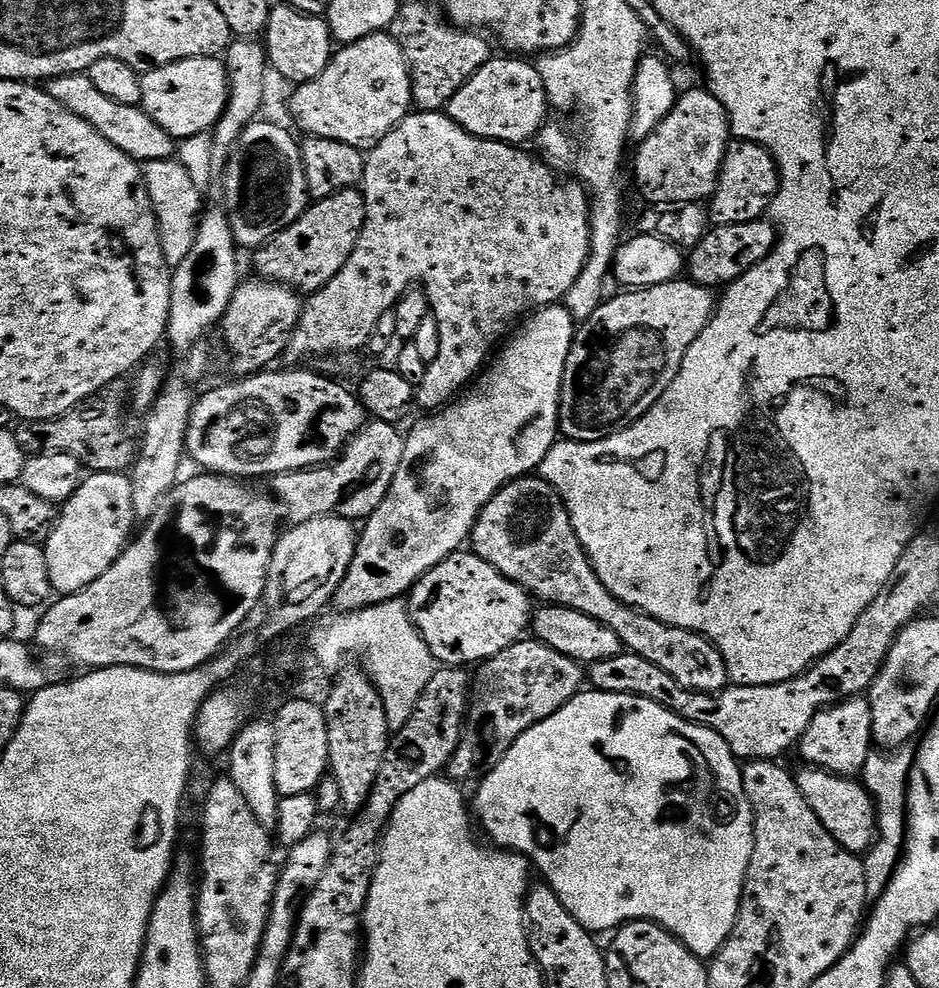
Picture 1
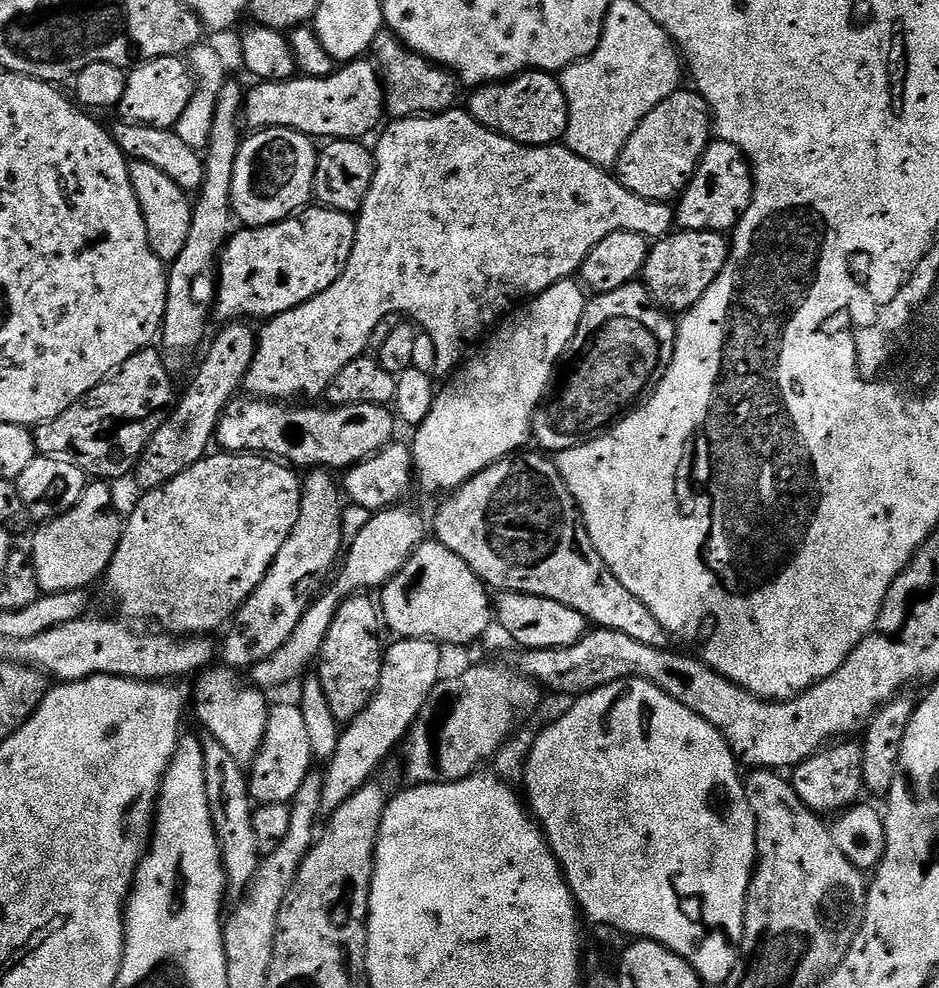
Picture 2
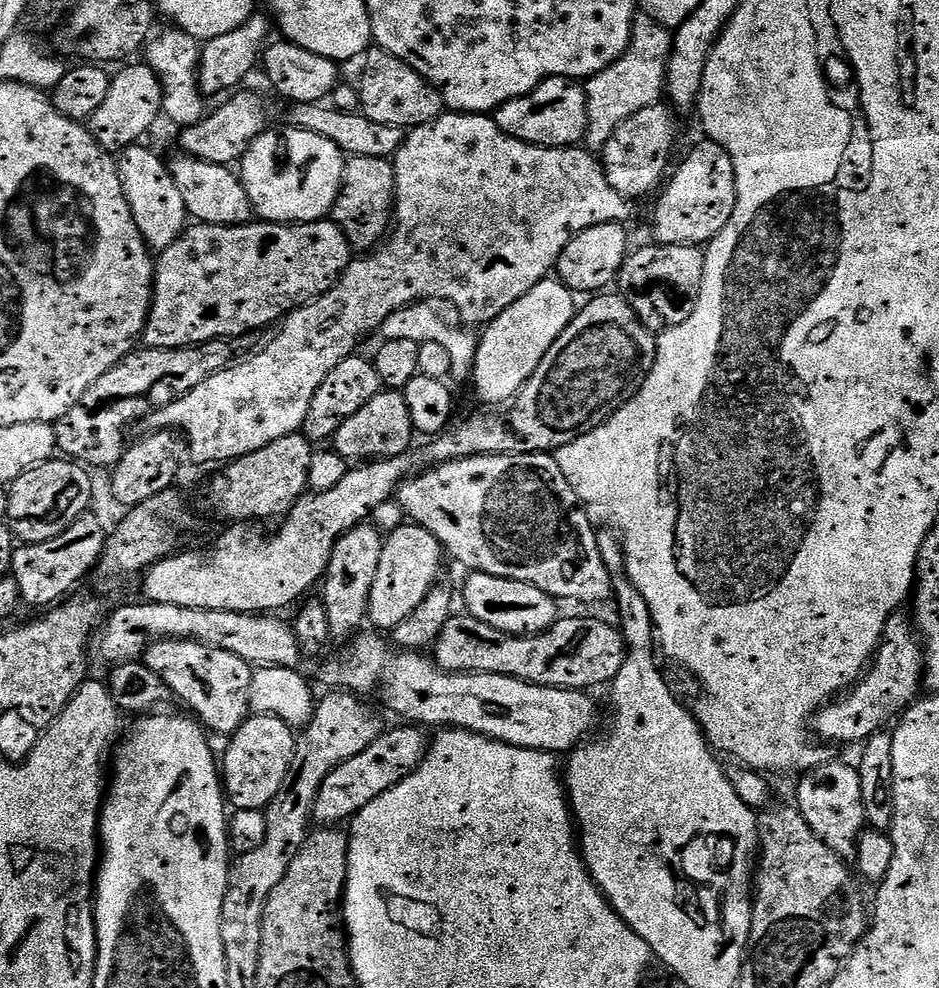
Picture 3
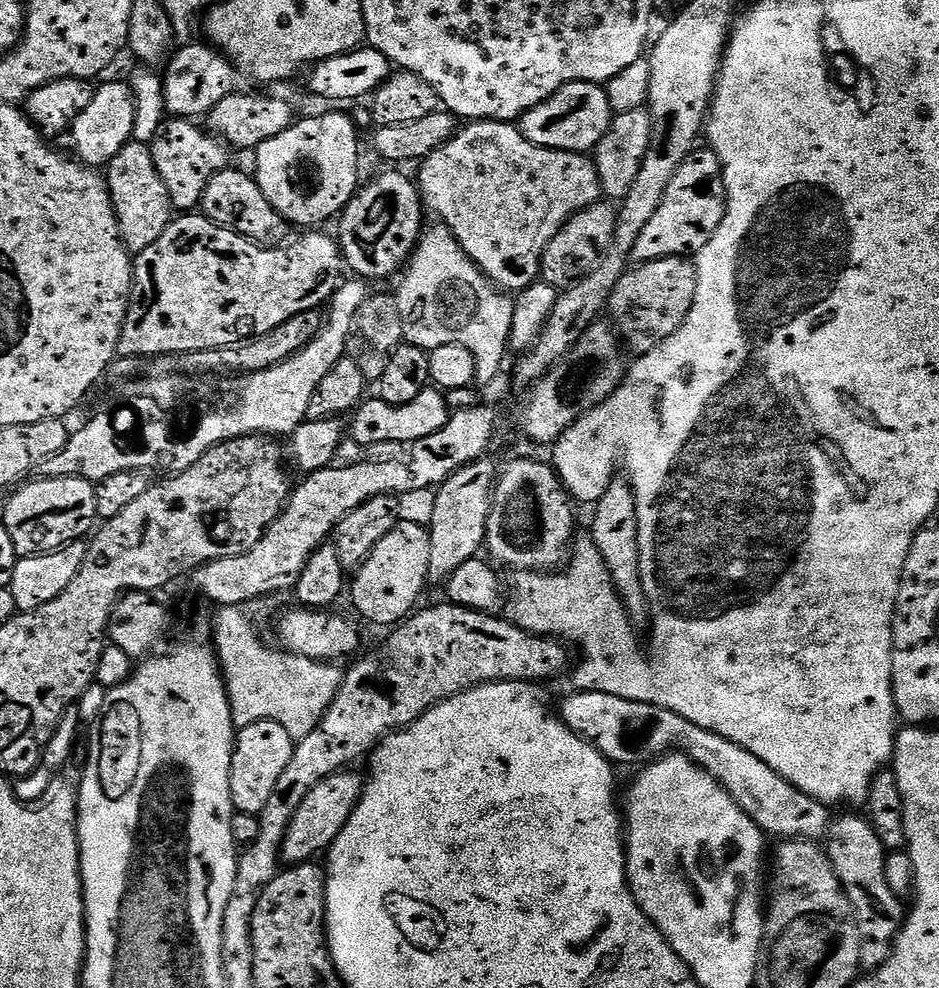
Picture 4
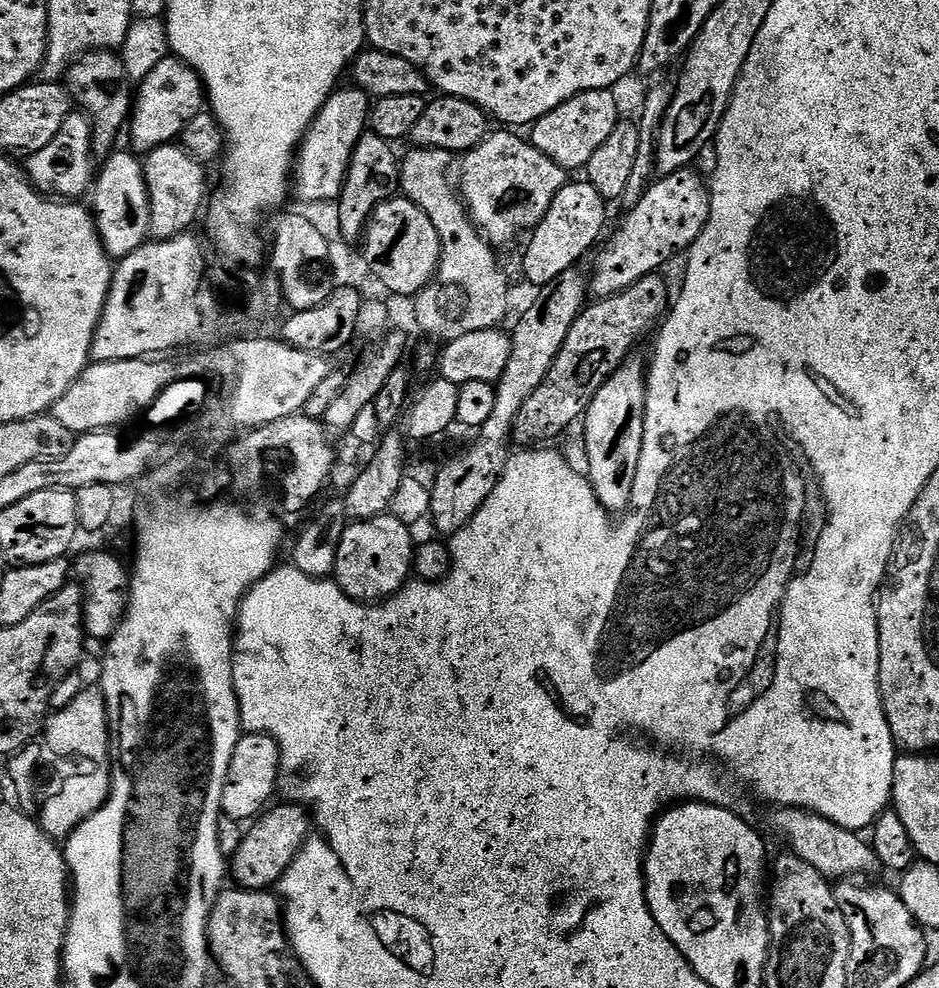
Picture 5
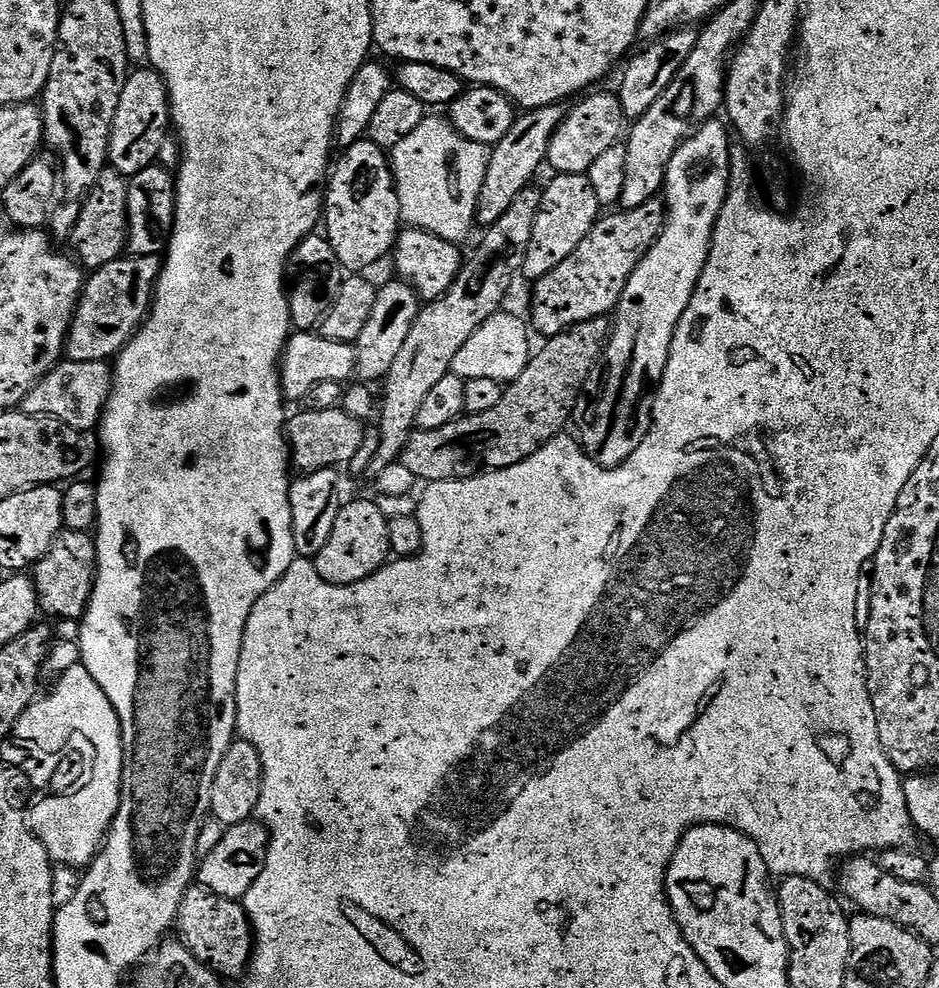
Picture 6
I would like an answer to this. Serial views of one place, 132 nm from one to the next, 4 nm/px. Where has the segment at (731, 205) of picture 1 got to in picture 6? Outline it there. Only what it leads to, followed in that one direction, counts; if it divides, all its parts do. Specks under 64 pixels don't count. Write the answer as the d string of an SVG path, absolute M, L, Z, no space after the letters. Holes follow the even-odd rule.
M660 198L642 202L642 206L612 210L601 215L590 234L578 242L578 250L574 250L566 262L558 262L550 274L535 281L531 327L535 331L537 328L541 337L551 338L582 322L615 313L626 290L626 282L630 282L630 274L634 274L638 262L642 262L652 243L660 237L665 217L666 205Z

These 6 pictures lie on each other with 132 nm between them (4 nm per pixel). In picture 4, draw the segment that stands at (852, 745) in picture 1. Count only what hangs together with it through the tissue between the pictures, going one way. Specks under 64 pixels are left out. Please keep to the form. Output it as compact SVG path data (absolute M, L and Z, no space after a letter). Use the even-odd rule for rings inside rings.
M848 810L845 816L831 821L826 837L828 860L834 866L834 874L850 898L850 906L856 912L856 925L860 931L860 966L864 970L875 970L883 966L892 954L892 945L906 919L906 908L901 897L890 890L886 882L886 862L888 852L878 842L874 826L867 815L855 816L855 811Z

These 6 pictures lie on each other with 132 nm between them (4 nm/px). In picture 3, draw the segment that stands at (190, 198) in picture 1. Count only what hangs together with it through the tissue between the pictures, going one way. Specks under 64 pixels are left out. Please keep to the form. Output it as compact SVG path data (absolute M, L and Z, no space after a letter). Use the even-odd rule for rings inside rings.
M139 143L125 148L119 153L118 167L130 214L134 214L134 222L142 238L148 243L149 249L159 254L165 252L184 233L190 217L186 210L186 202L182 202L182 194L178 191L178 185L174 183L166 160L144 147L143 143Z

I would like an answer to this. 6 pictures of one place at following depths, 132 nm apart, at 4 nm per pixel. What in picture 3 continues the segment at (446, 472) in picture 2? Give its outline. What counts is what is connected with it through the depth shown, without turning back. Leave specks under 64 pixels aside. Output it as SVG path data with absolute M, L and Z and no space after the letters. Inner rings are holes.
M549 278L538 283L529 293L508 306L498 318L490 321L479 333L476 346L476 361L472 367L471 387L476 387L476 396L484 404L504 404L515 401L526 382L538 370L542 358L558 342L558 338L566 330L578 311L575 293L571 292L558 278Z

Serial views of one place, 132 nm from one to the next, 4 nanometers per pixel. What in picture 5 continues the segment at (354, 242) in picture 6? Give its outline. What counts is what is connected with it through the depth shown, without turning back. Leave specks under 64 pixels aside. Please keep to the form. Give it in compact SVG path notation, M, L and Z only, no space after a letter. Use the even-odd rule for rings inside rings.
M371 130L365 131L358 142L354 154L350 158L350 166L346 174L344 188L340 192L338 201L339 221L344 239L356 242L363 237L364 229L368 226L368 219L372 211L384 200L392 199L400 186L400 164L398 156L392 153L393 145L381 136L375 136Z

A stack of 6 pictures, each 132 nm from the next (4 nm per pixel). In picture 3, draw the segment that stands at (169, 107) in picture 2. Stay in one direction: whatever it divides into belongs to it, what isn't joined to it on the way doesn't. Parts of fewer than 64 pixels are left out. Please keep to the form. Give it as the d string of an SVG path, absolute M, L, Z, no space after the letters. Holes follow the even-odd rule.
M128 62L123 65L120 73L115 73L110 82L110 90L106 90L106 99L102 106L94 110L94 114L86 122L86 127L92 137L97 140L107 152L119 154L131 144L139 144L144 135L161 119L162 86L158 78L143 62Z

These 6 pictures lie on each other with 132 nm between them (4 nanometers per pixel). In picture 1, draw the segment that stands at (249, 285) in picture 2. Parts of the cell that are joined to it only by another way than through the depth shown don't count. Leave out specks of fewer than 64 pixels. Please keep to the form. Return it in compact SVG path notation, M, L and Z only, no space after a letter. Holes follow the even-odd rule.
M359 187L347 188L325 200L309 203L289 228L283 228L267 244L255 249L252 264L261 281L279 284L300 294L318 291L354 254L358 234L364 225L364 193Z

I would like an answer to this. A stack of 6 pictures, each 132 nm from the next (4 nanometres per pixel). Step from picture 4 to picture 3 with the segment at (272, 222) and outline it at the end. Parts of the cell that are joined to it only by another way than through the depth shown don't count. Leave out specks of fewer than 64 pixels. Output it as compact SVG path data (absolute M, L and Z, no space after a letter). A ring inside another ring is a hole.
M176 154L168 164L174 183L186 202L186 210L193 221L201 224L221 224L232 226L246 224L253 219L252 203L244 189L239 175L229 165L211 164L205 160L196 160L193 156Z

